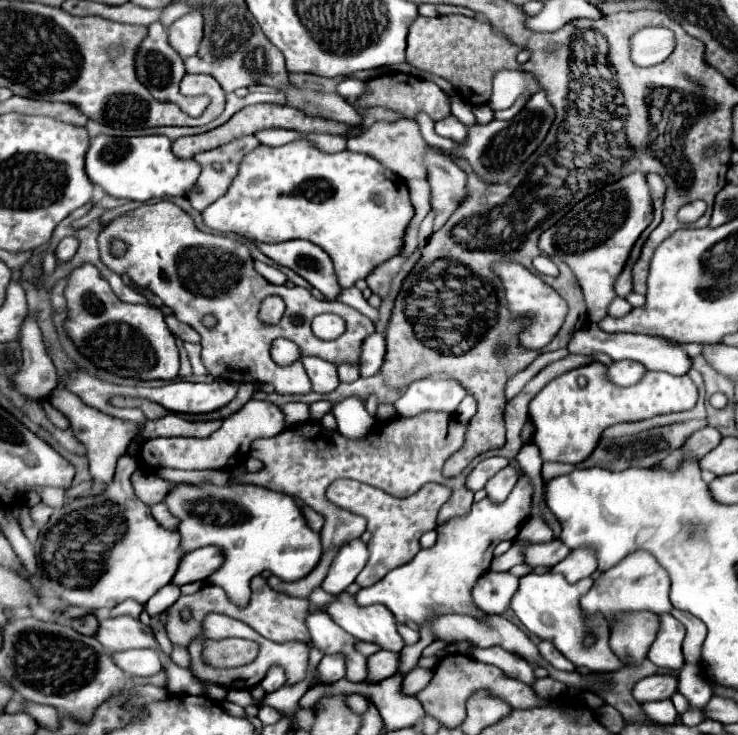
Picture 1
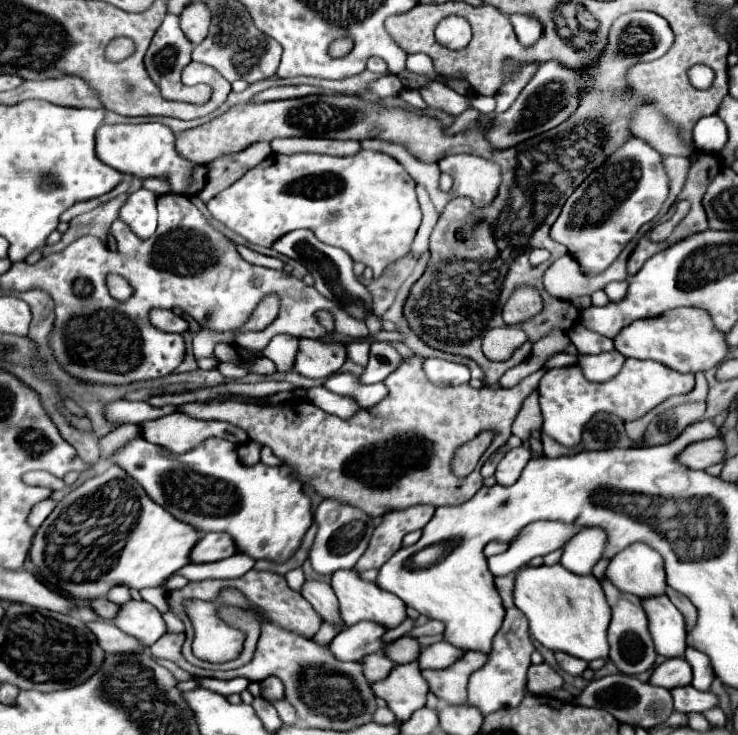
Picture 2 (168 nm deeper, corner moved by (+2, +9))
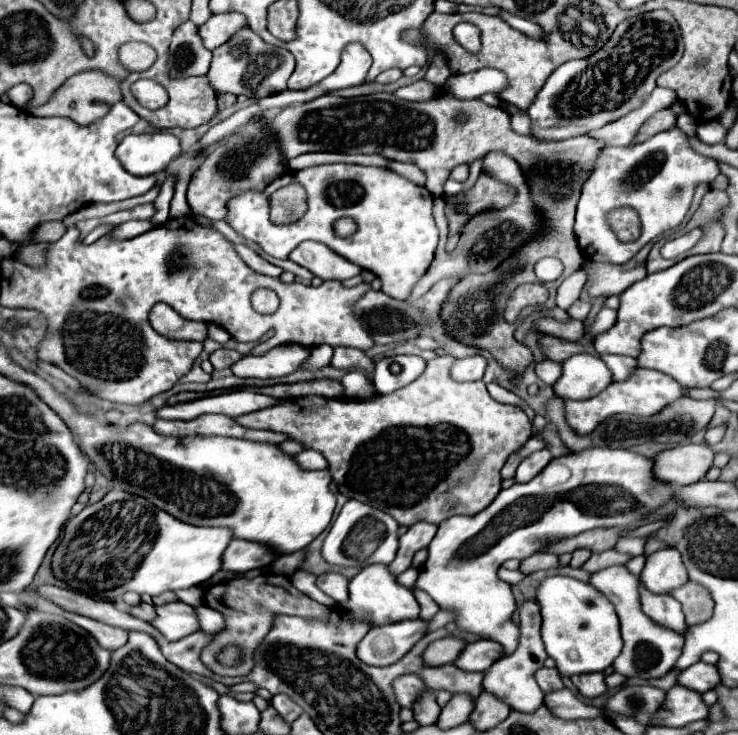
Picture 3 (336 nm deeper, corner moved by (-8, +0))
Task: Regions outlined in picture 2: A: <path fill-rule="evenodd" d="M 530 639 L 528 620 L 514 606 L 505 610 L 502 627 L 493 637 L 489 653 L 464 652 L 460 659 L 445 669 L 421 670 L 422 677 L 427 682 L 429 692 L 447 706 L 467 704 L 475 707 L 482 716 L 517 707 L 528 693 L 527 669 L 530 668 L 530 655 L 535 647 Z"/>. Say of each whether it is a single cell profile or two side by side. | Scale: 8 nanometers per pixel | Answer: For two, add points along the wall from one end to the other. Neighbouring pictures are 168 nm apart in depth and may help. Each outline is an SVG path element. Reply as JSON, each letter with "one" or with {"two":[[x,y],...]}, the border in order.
{"A":{"two":[[487,654],[487,660],[467,679],[467,703]]}}

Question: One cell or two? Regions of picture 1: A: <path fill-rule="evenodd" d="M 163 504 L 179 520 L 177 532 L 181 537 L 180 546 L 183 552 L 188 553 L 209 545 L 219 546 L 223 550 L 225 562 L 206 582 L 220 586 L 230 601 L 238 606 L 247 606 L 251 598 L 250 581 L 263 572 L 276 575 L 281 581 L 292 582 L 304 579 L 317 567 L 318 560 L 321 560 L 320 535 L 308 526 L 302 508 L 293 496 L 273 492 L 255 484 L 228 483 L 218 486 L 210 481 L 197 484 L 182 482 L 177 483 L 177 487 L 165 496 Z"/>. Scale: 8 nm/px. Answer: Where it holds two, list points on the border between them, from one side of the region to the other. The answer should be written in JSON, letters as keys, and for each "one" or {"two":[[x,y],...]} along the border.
{"A":"one"}

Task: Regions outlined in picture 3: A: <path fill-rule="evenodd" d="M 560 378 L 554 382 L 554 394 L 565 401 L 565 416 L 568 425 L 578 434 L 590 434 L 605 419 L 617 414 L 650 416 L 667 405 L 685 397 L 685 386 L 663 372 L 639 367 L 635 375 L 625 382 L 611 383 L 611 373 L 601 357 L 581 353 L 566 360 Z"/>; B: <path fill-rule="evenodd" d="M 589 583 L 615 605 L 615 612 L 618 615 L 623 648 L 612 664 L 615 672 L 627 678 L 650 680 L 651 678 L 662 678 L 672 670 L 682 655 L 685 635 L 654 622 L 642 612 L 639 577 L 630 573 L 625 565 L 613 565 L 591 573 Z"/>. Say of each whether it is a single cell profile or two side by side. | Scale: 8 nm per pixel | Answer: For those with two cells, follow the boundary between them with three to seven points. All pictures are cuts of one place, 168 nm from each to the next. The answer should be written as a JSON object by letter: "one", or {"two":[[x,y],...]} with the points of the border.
{"A":{"two":[[611,383],[592,397],[565,401]]},"B":"one"}

